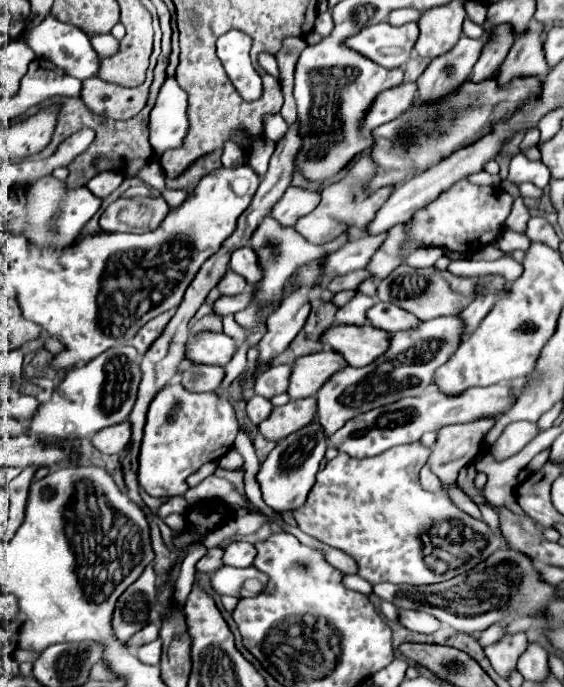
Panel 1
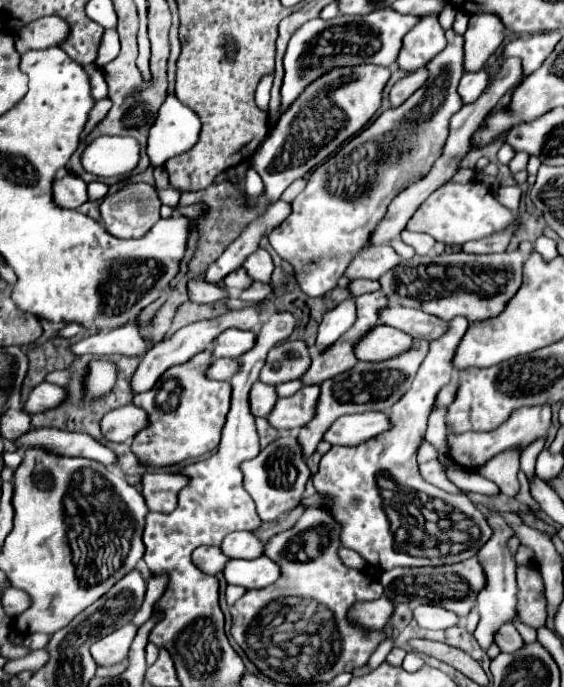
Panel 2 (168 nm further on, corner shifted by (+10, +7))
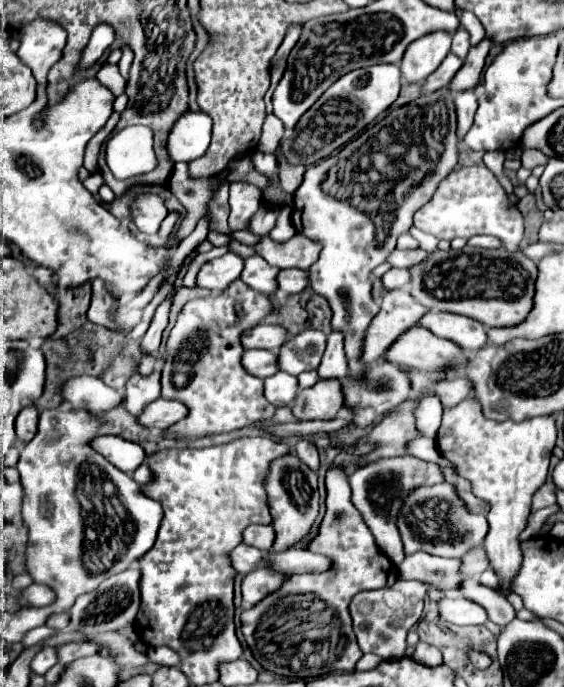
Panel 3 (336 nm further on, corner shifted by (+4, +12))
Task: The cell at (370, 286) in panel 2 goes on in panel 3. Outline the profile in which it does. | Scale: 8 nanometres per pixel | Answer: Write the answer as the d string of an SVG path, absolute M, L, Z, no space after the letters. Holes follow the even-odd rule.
M393 268L389 270L385 276L383 276L383 284L387 290L393 290L393 288L405 288L411 280L411 274L409 274L409 268Z

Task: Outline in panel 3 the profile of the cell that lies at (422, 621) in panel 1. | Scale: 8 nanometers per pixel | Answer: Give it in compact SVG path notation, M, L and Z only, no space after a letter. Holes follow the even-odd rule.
M443 598L439 600L439 614L443 616L443 620L451 622L451 624L459 624L459 626L467 626L467 624L485 624L487 612L465 598Z

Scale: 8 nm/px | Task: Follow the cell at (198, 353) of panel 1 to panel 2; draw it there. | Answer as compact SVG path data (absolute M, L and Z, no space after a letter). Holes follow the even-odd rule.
M225 329L213 343L211 343L211 355L213 357L239 357L241 353L249 351L253 347L255 333L253 331L241 331L241 329Z

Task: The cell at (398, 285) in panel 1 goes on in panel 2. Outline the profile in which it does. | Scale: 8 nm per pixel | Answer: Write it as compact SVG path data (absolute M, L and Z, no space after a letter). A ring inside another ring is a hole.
M519 251L495 253L495 255L469 255L469 253L443 253L437 257L415 255L409 261L401 261L379 283L389 305L403 305L421 309L443 321L457 315L465 315L469 321L481 321L495 317L505 307L505 301L521 287L523 255Z

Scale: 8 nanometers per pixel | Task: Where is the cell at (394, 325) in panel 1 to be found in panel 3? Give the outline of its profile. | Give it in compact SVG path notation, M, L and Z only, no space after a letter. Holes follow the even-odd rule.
M429 312L429 316L423 316L421 324L433 334L459 344L463 350L477 352L479 348L487 346L485 326L473 318L449 312Z

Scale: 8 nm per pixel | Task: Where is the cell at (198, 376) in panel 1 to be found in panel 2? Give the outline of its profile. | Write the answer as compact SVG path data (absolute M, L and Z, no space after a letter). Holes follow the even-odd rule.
M213 359L211 365L207 367L207 377L217 379L217 381L229 381L233 373L237 371L237 361L235 359Z

